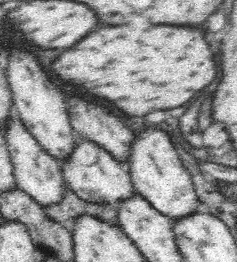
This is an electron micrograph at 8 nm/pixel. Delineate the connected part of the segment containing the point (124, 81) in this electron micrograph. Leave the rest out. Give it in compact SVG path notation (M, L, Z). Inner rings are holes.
M123 24L91 32L87 40L59 56L55 72L63 80L81 84L87 92L113 102L125 114L141 116L191 102L197 92L215 82L219 76L219 64L203 28Z

